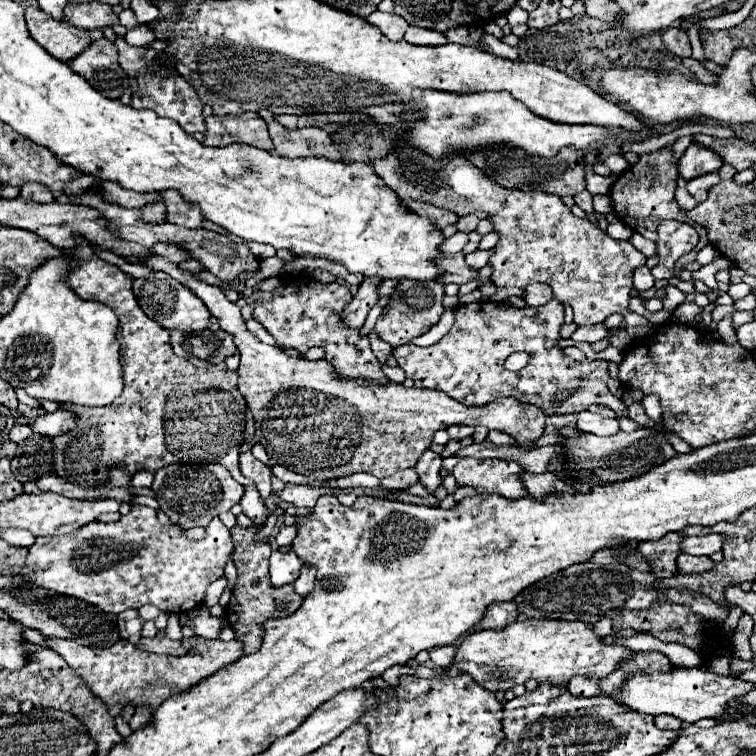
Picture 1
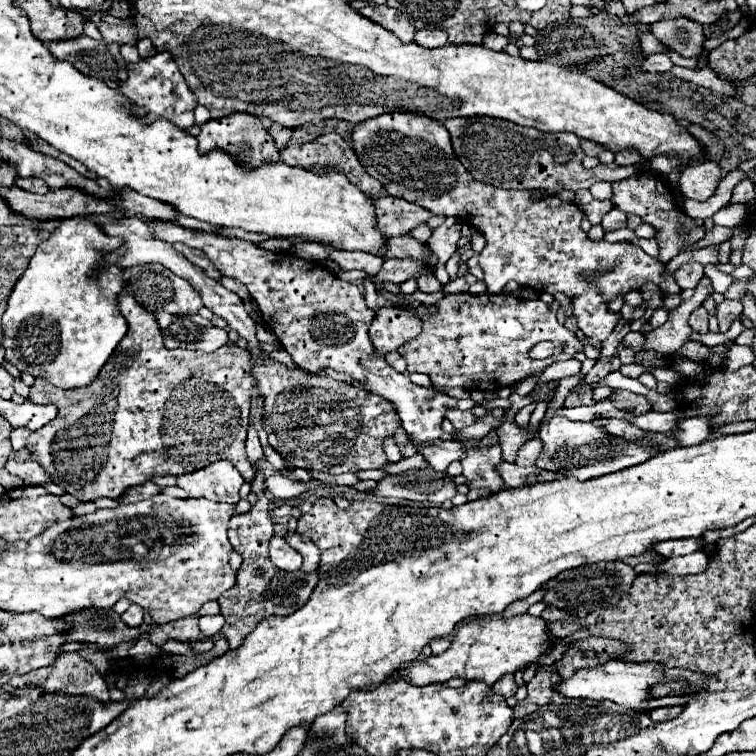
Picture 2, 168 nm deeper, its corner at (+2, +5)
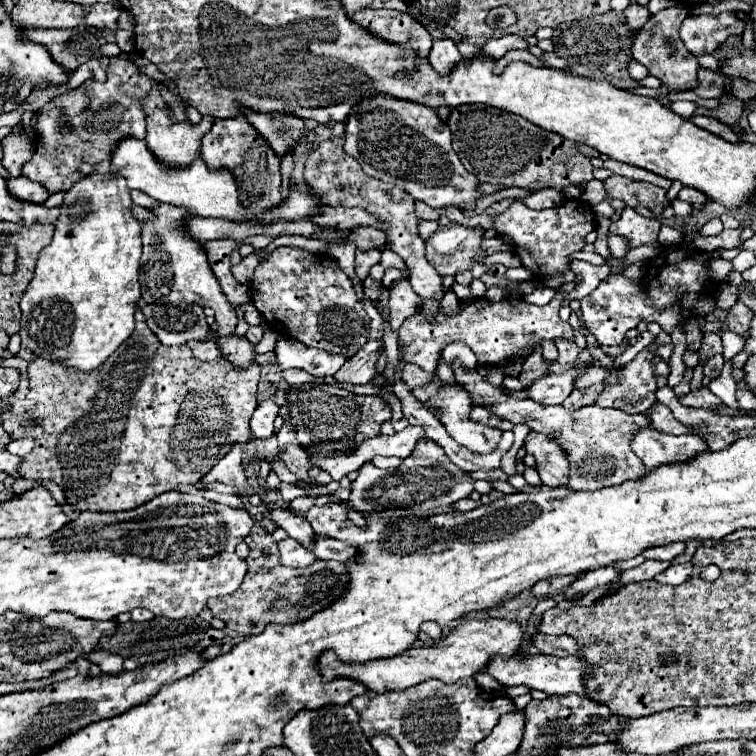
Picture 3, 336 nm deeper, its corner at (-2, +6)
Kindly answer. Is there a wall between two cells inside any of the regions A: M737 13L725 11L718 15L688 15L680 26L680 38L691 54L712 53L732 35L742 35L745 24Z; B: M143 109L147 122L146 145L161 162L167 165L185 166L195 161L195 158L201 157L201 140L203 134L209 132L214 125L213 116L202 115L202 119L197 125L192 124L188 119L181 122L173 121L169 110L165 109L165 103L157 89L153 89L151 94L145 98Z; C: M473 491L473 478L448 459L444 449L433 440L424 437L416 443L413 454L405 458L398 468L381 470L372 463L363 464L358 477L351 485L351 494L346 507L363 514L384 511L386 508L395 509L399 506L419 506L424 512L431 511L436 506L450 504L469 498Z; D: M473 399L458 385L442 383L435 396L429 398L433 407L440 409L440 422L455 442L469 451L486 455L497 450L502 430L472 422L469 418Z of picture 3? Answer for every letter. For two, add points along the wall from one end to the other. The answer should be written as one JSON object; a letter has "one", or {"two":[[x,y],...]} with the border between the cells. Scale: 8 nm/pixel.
{"A":"one","B":"one","C":"one","D":"one"}

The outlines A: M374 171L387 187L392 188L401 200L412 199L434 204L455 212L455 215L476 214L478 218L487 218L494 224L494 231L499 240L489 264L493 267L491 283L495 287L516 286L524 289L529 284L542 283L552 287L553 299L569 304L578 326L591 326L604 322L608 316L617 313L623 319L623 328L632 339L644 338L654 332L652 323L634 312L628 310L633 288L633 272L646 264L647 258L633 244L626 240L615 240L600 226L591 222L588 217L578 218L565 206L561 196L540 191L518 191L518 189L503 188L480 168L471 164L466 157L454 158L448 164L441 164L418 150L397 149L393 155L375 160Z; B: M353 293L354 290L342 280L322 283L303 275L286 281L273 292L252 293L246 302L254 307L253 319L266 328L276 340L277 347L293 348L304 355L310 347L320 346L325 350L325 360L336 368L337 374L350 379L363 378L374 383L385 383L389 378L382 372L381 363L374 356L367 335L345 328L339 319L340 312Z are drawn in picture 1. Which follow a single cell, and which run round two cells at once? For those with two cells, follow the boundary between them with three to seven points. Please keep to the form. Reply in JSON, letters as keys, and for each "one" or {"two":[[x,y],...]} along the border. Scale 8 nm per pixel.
{"A":"one","B":"one"}

